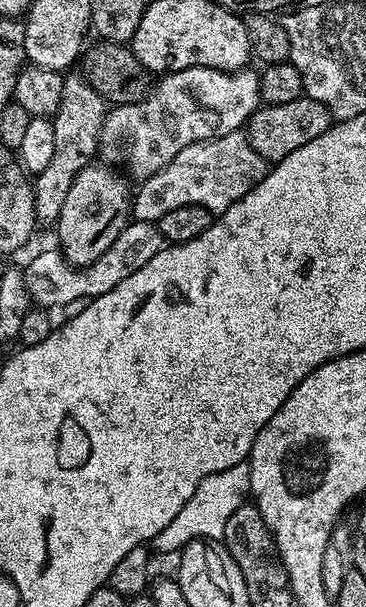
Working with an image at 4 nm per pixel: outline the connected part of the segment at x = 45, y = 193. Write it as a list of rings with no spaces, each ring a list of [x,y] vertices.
[[[69,74],[64,80],[62,101],[55,115],[51,116],[54,125],[54,154],[50,165],[42,169],[42,173],[34,176],[32,192],[34,193],[34,213],[37,224],[55,224],[62,213],[62,205],[70,193],[70,185],[74,185],[74,177],[84,167],[93,162],[98,151],[98,140],[102,121],[106,114],[106,100],[91,87],[87,78]]]

